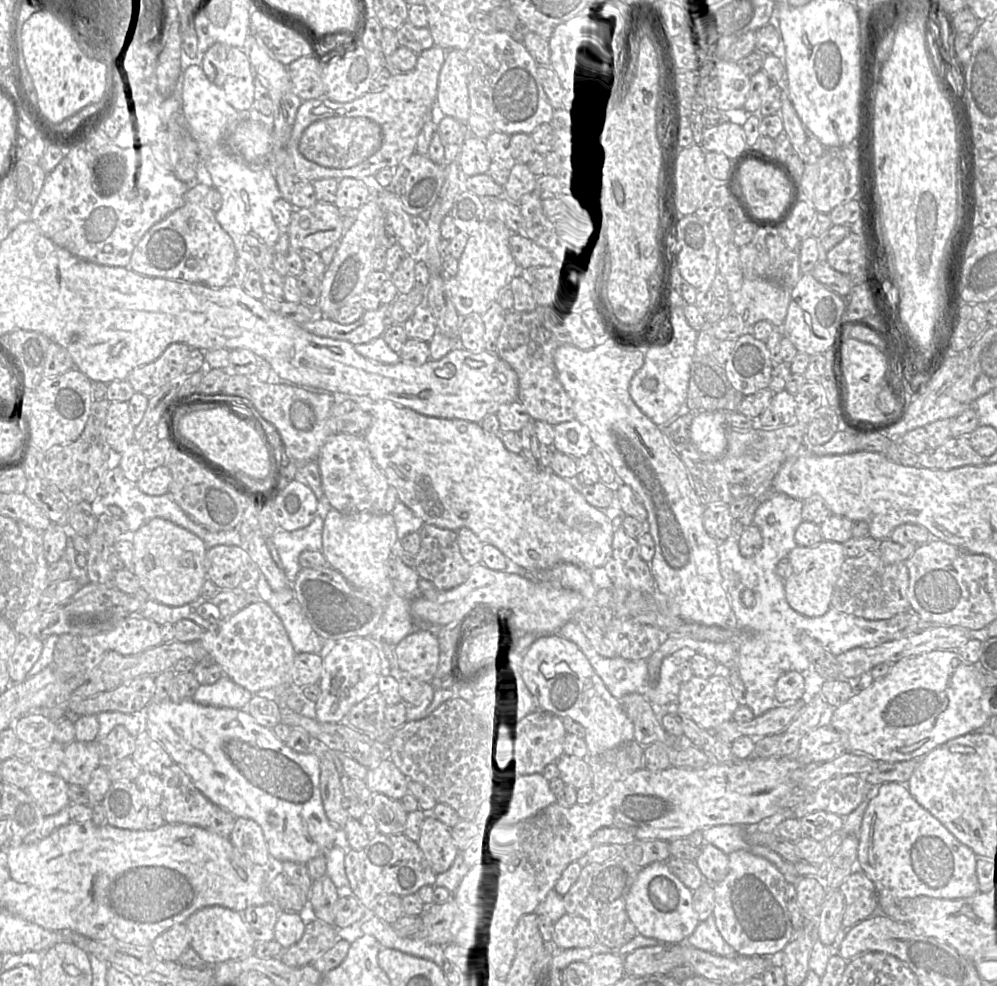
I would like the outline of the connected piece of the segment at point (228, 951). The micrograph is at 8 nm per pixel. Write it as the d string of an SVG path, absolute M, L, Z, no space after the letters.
M219 905L207 906L194 912L185 924L190 933L190 946L207 965L253 955L256 941L240 912Z

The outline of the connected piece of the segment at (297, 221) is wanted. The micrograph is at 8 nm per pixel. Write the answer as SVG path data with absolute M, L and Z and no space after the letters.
M317 202L309 208L295 209L289 226L286 229L290 248L321 253L329 247L336 247L355 219L356 213L345 213L343 222L341 210L334 204L325 202Z

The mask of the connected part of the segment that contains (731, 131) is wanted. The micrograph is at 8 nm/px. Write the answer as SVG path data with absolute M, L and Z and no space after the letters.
M725 122L704 130L701 147L706 152L722 153L732 160L748 146L743 126Z

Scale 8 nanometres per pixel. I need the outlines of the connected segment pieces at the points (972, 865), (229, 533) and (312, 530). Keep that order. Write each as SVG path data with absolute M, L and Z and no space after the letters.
M884 783L875 788L868 798L857 838L857 869L864 872L874 884L878 897L879 913L885 913L885 908L898 898L929 896L959 899L972 896L979 891L976 854L924 809L911 795L906 784Z
M125 480L121 482L116 490L99 497L91 504L95 516L108 513L117 520L121 532L133 533L142 524L152 518L161 518L170 521L197 535L206 545L212 547L216 545L242 545L242 535L236 530L211 531L203 527L190 516L188 516L170 497L168 493L163 495L147 495L141 492L134 482Z
M323 513L308 526L291 531L278 531L271 536L286 576L294 580L302 567L299 556L306 550L321 550L324 526Z

